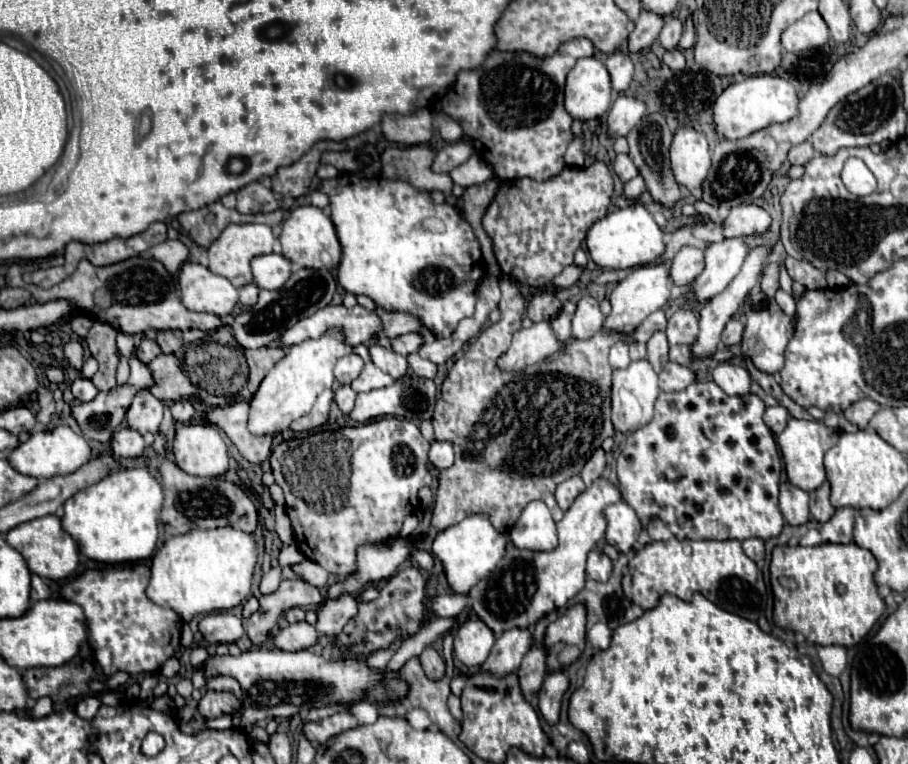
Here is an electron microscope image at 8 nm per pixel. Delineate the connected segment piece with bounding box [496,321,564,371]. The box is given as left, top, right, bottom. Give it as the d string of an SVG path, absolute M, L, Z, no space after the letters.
M548 321L534 323L530 329L518 329L512 337L512 345L504 351L496 365L502 371L518 371L546 359L564 345L554 337Z

